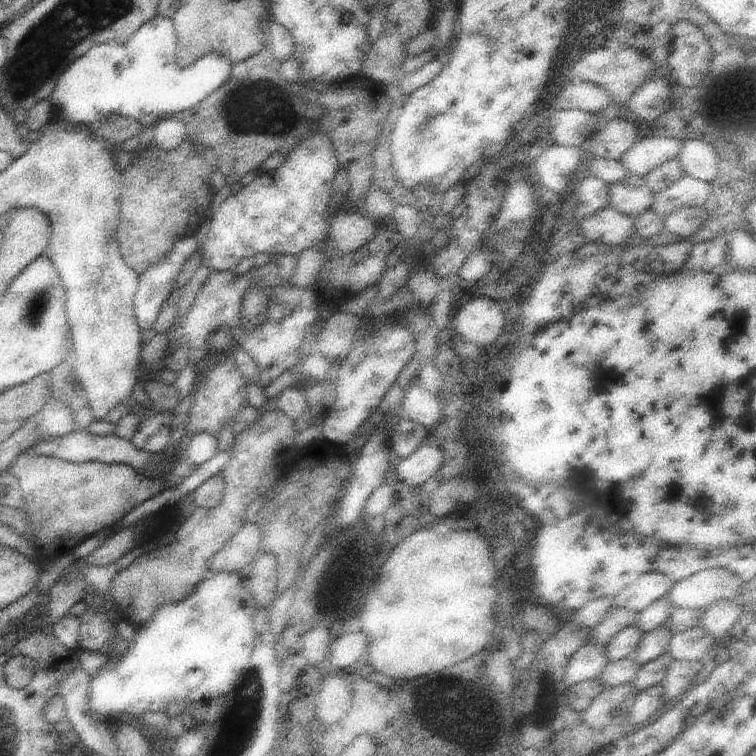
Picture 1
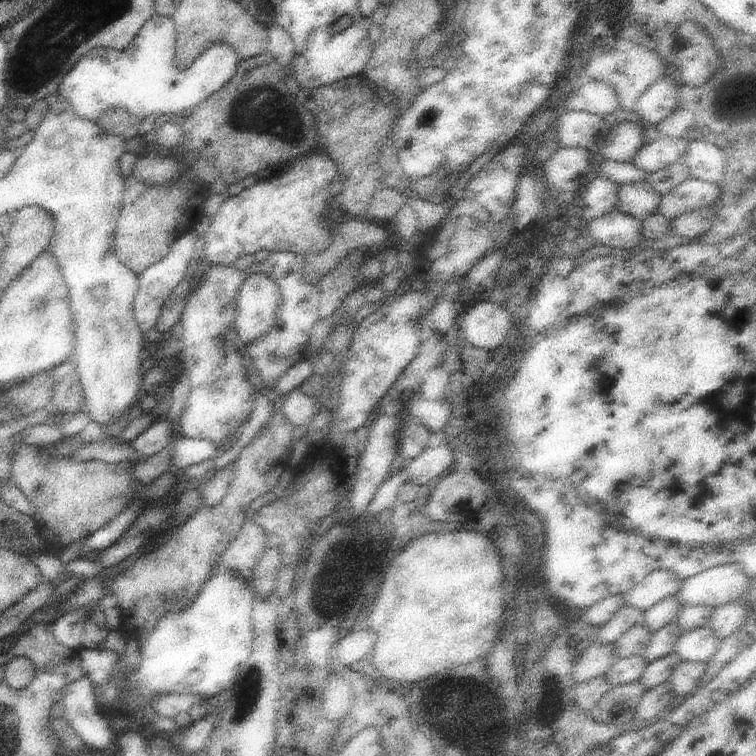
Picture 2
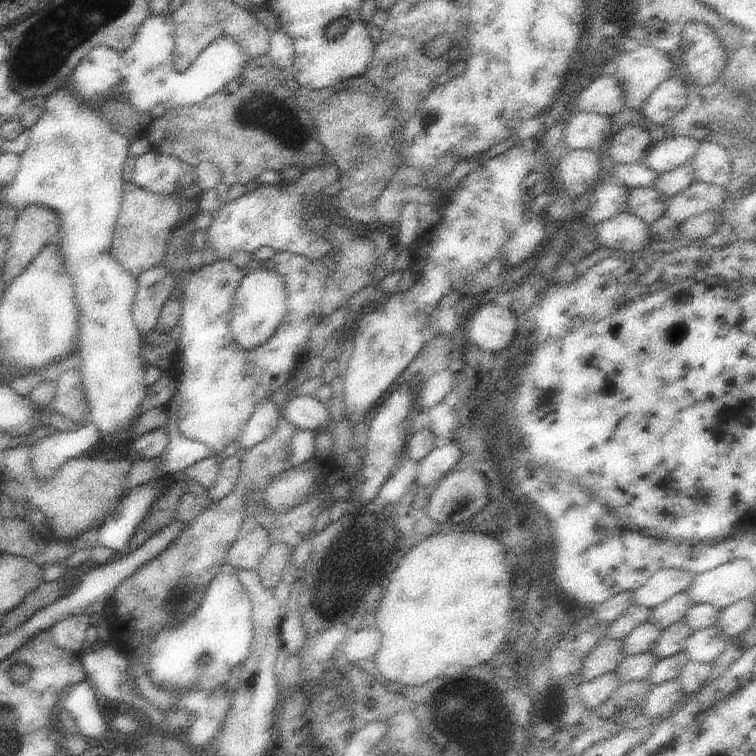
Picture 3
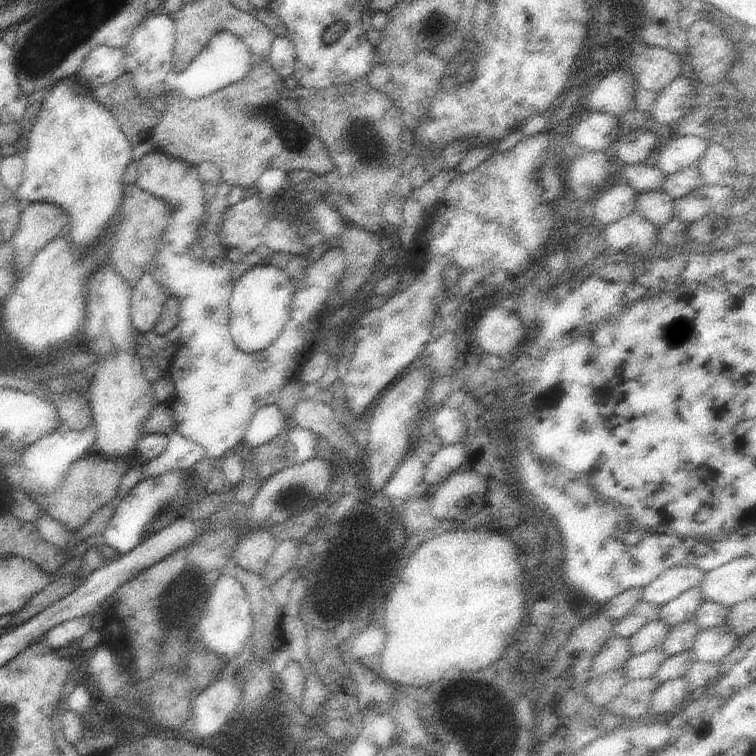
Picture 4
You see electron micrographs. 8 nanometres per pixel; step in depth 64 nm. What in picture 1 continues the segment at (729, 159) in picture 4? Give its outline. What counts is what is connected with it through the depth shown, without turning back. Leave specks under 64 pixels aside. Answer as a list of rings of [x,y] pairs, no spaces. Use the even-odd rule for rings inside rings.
[[[683,140],[679,160],[681,160],[687,176],[691,176],[695,180],[711,184],[719,174],[721,156],[705,140]]]

